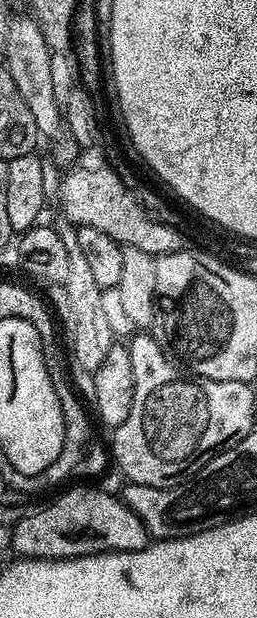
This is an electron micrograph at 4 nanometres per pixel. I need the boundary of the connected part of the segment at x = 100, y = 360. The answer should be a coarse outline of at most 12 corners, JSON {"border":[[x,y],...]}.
{"border":[[57,227],[68,248],[66,334],[78,366],[98,371],[114,326],[77,229]]}

